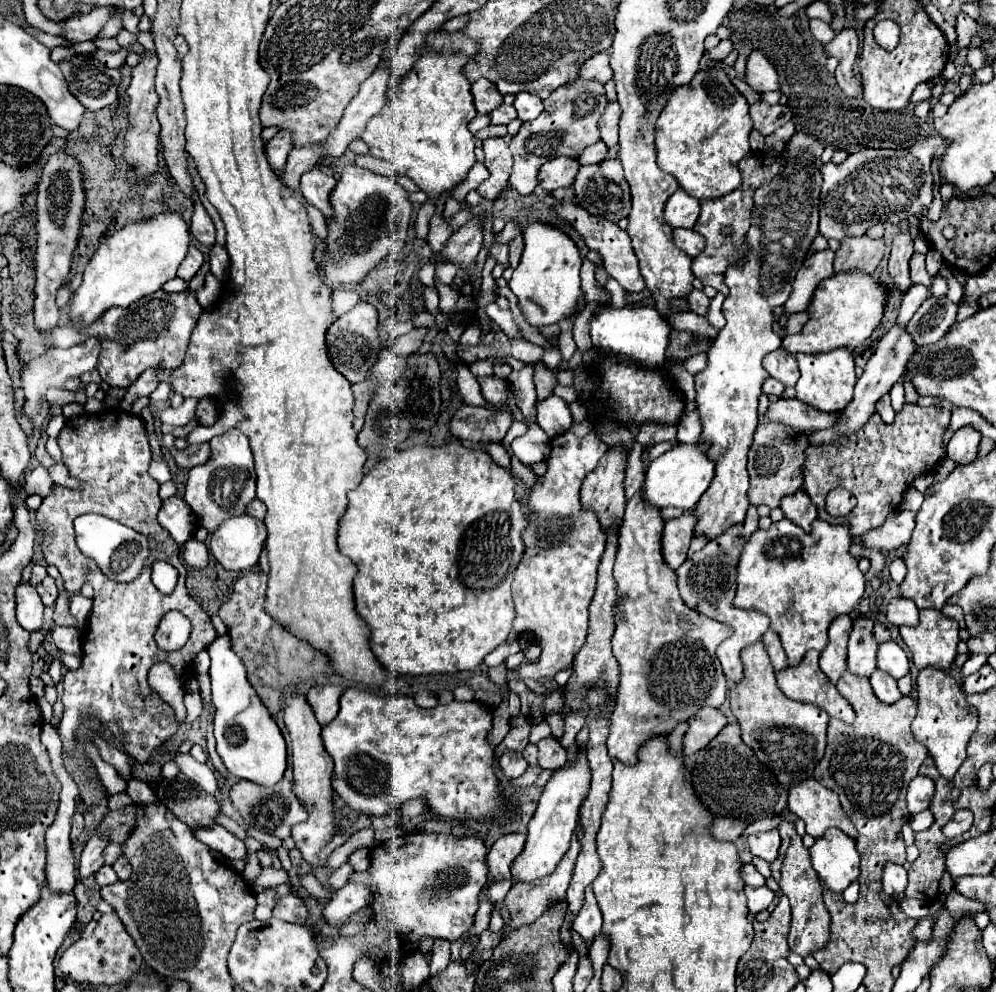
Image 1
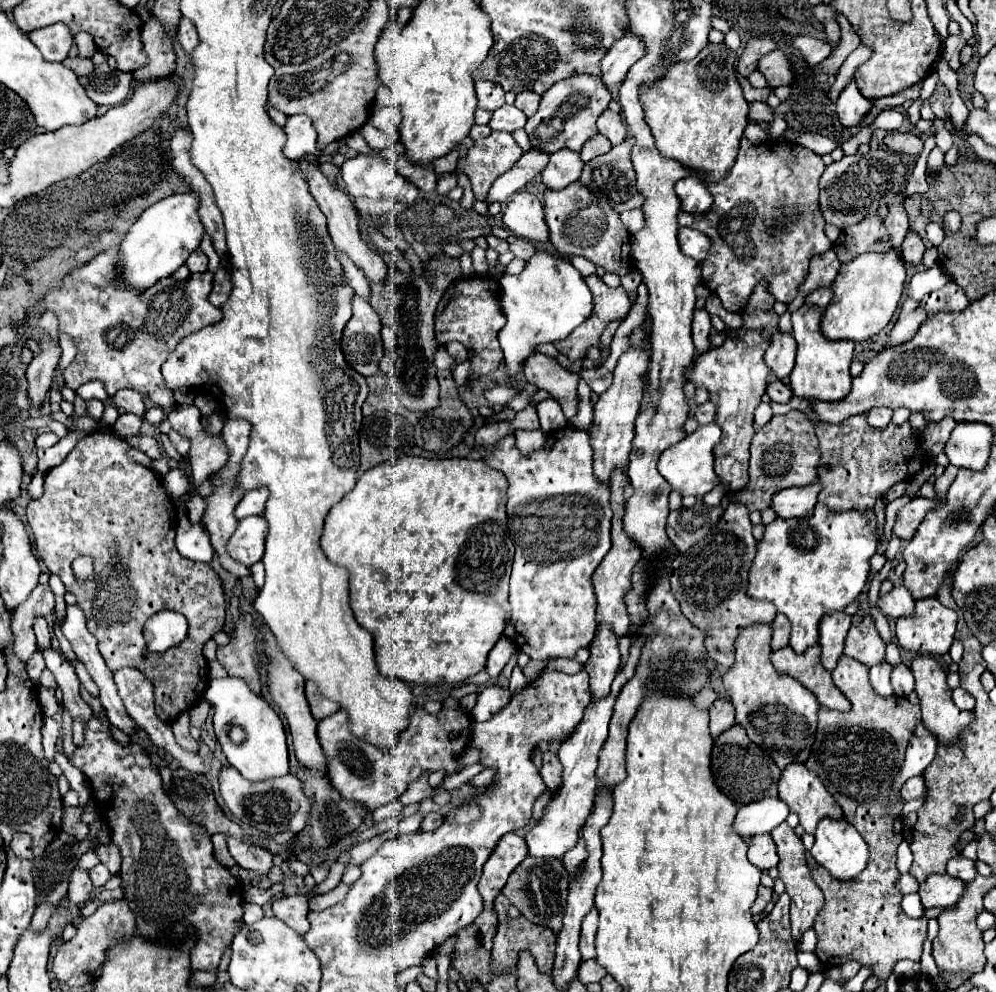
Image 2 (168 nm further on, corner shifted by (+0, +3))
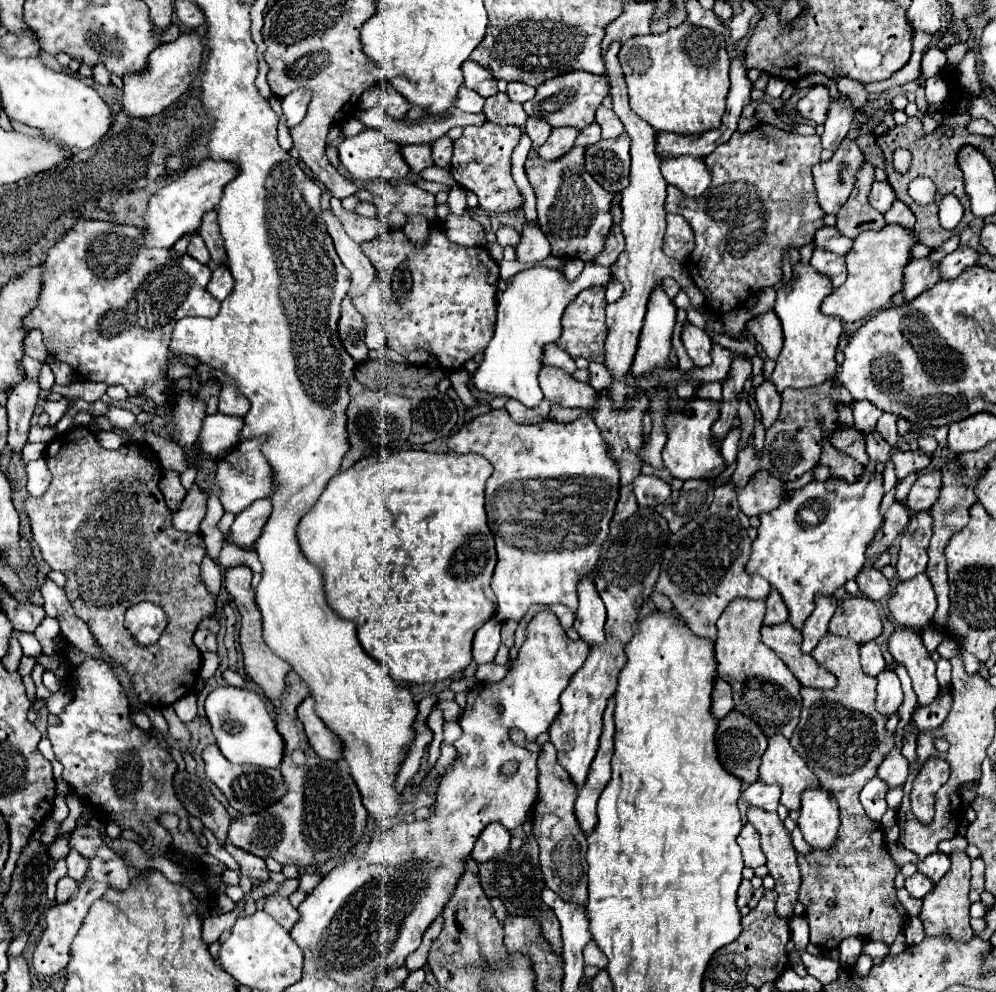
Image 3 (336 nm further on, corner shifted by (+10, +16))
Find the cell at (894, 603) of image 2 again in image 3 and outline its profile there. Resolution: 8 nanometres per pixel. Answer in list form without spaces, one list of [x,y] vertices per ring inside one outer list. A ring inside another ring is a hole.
[[[872,566],[862,568],[856,574],[854,580],[856,580],[860,592],[866,598],[870,598],[870,600],[882,600],[882,598],[886,598],[890,594],[890,582],[888,582],[888,578],[880,570],[876,570]]]

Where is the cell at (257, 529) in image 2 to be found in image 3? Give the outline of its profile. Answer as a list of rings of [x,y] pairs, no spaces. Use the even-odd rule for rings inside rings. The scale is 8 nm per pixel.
[[[262,498],[252,502],[244,512],[240,512],[232,524],[232,538],[240,546],[252,546],[260,534],[264,524],[272,514],[270,498]]]

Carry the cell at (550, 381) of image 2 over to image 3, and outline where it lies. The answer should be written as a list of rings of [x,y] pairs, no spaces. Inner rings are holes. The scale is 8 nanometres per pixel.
[[[544,366],[540,372],[540,388],[546,400],[564,408],[578,408],[582,412],[590,412],[596,406],[596,392],[592,390],[592,386],[574,380],[560,368]]]

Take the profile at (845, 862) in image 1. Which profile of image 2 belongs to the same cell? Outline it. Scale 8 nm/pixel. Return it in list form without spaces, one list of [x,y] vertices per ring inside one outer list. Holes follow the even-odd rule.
[[[822,819],[816,829],[816,843],[810,855],[834,879],[850,881],[868,863],[868,845],[846,821]]]

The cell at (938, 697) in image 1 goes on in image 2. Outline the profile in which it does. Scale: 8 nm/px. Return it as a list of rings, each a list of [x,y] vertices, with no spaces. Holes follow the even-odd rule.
[[[916,657],[910,665],[910,671],[914,673],[914,679],[916,679],[916,693],[918,693],[920,707],[922,707],[924,727],[932,735],[936,735],[940,745],[954,745],[958,741],[958,737],[962,737],[962,731],[968,729],[974,723],[974,713],[972,711],[962,711],[954,705],[952,689],[948,687],[948,681],[946,681],[946,671],[936,663],[936,659]]]

